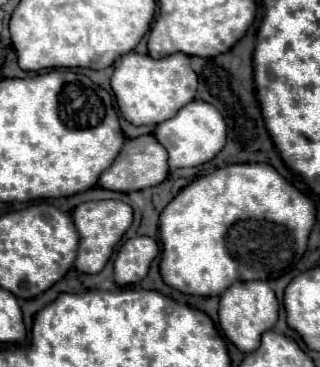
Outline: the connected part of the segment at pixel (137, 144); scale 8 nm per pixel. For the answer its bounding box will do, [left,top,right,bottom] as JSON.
[99,135,169,193]

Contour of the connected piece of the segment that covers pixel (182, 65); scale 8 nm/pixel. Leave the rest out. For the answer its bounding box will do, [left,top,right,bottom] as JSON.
[111,51,197,125]

